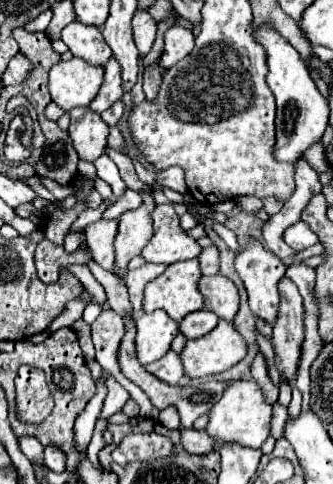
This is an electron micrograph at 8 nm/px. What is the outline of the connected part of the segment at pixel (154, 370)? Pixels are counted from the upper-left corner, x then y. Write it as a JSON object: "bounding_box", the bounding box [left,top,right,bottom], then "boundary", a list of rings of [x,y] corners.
{"bounding_box":[146,351,184,385],"boundary":[[[168,351],[162,359],[158,359],[156,363],[150,363],[146,367],[152,375],[156,375],[160,381],[176,385],[180,381],[180,377],[184,375],[184,367],[180,365],[180,355],[174,351]]]}

